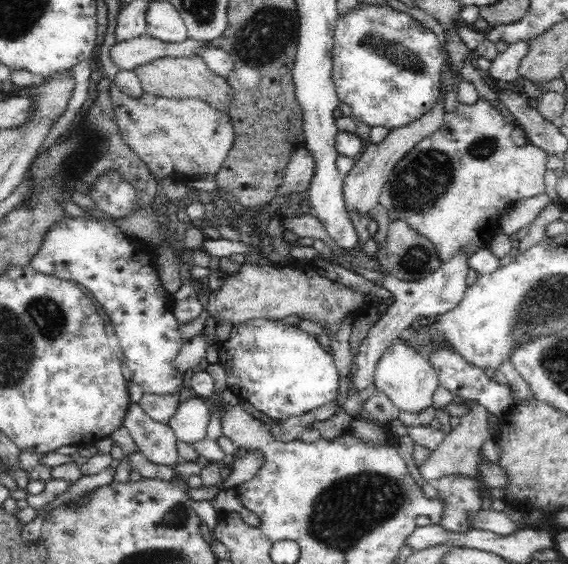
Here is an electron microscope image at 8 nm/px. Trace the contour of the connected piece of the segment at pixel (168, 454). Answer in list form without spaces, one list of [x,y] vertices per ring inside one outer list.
[[[140,403],[130,405],[124,427],[132,435],[136,447],[148,457],[148,461],[154,461],[156,465],[168,465],[174,467],[180,461],[178,455],[178,437],[172,431],[170,423],[156,423],[150,419]]]

